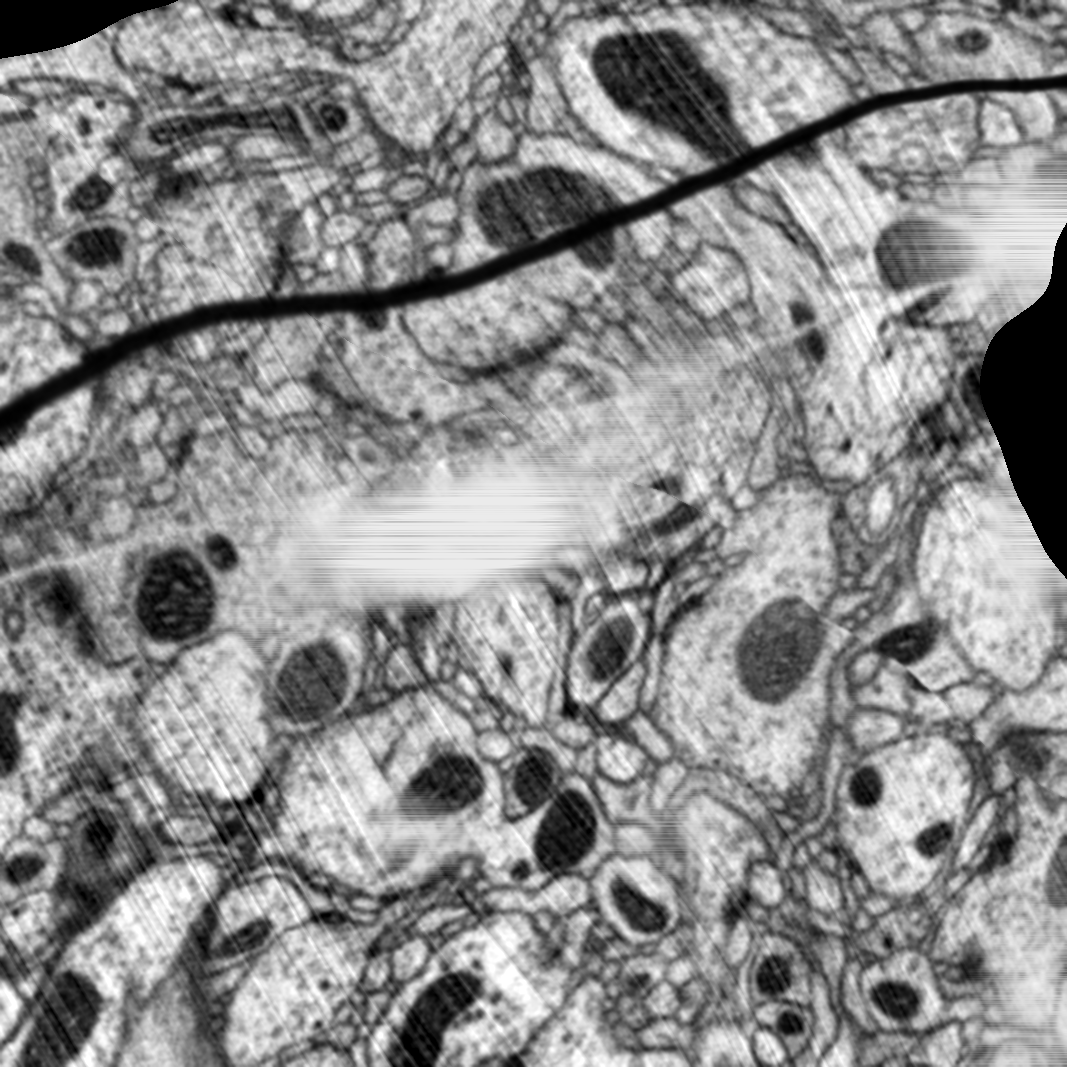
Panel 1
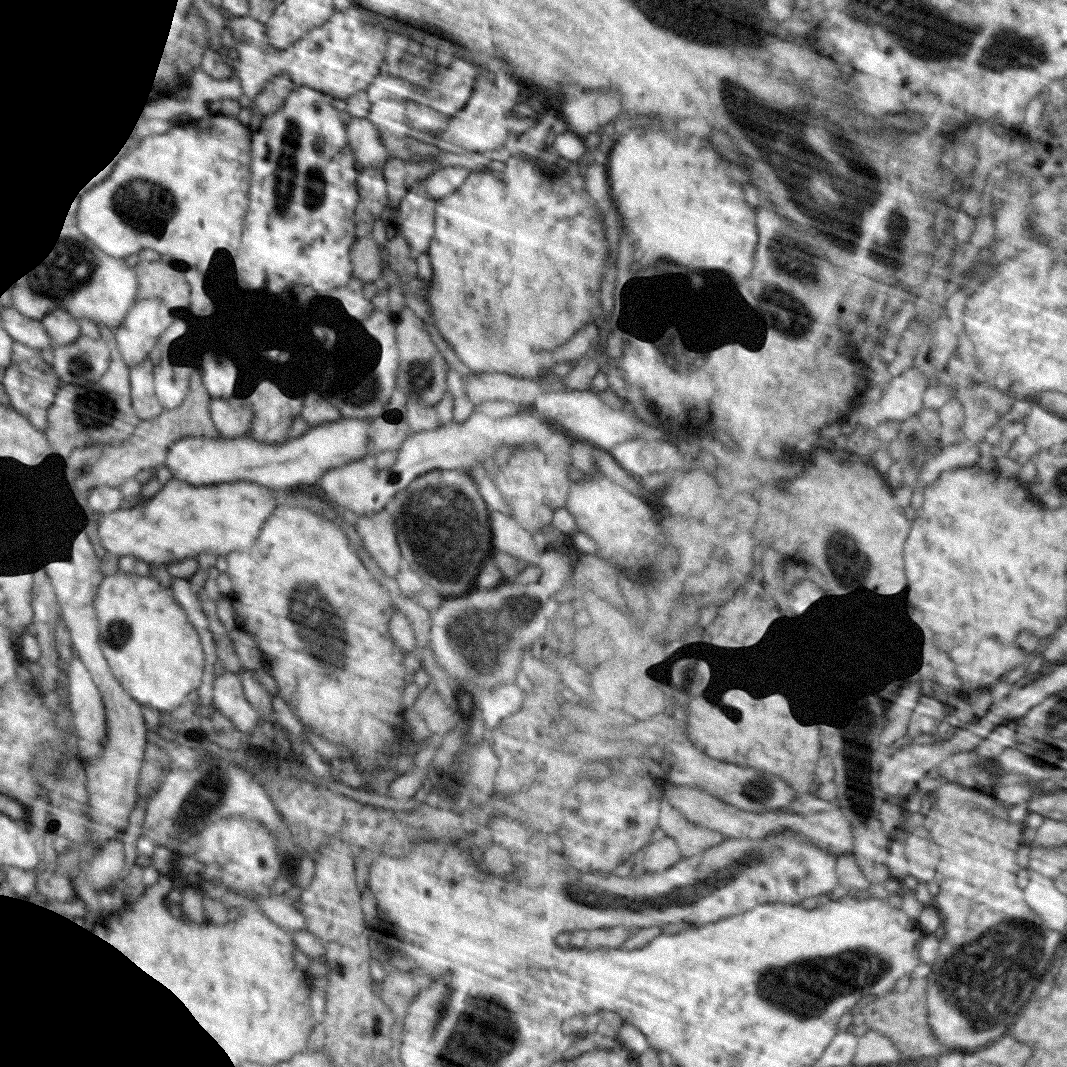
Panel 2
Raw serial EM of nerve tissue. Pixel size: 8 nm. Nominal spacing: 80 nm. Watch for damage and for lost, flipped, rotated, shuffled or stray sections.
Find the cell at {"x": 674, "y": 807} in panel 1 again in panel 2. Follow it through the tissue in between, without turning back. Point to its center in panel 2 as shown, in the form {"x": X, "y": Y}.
{"x": 181, "y": 521}

